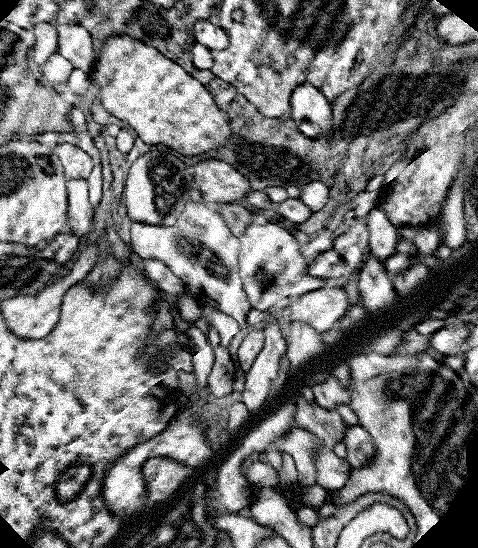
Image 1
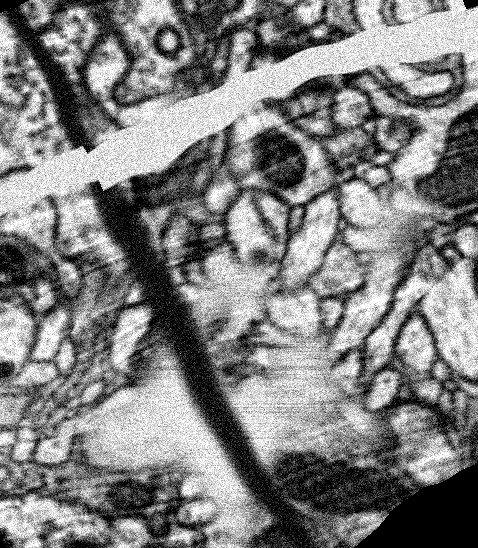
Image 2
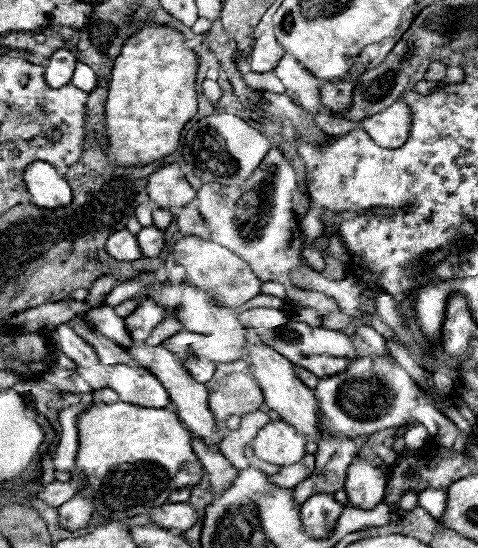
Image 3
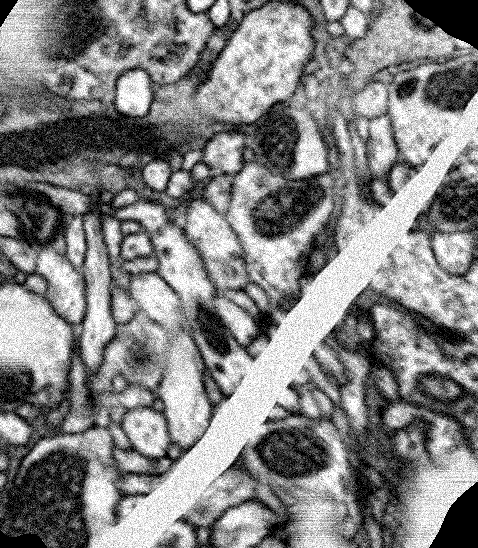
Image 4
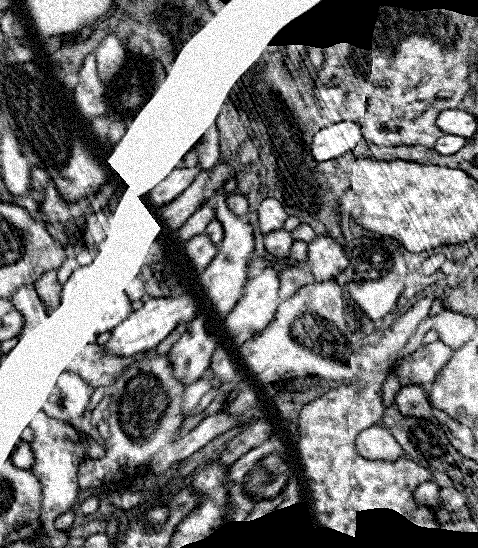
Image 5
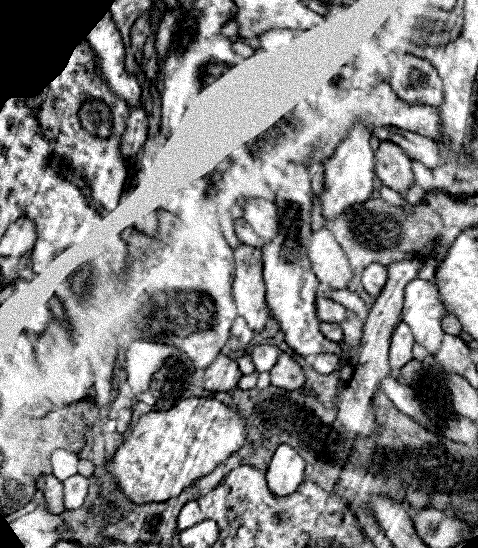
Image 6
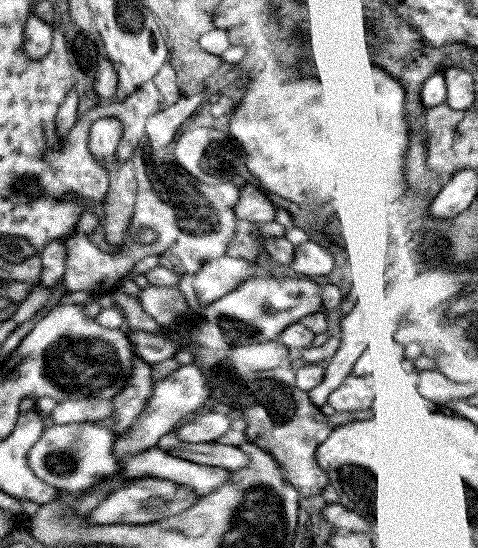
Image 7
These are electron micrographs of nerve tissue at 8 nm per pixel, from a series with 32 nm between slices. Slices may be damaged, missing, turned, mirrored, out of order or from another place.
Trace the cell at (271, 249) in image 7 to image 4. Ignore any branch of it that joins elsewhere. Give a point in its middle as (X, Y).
(178, 184)

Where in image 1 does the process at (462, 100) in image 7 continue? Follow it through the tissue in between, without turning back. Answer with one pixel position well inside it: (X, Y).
(212, 38)

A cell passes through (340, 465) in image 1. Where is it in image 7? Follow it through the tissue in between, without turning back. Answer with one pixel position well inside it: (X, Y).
(69, 454)

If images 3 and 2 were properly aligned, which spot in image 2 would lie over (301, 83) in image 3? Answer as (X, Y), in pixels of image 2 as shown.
(50, 332)

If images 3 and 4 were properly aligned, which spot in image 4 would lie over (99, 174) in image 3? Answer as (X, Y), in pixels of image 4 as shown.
(182, 106)

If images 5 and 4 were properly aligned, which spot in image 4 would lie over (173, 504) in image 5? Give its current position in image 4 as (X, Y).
(406, 451)

